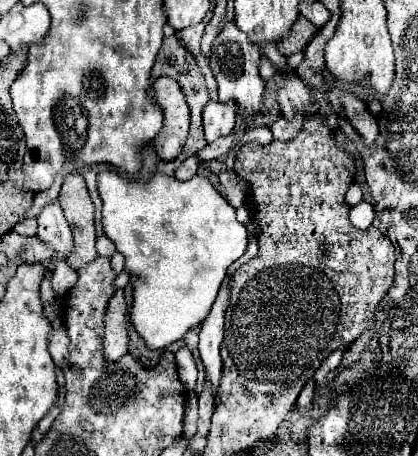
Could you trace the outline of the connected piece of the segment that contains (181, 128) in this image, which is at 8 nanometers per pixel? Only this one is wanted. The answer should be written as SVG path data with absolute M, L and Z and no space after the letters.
M160 76L154 82L154 100L162 106L164 112L164 128L152 140L154 150L162 160L174 160L188 138L190 126L190 108L186 104L184 92L176 80L168 76Z

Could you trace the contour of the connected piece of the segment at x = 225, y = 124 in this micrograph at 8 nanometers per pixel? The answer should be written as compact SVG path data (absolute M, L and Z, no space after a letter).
M208 102L204 112L204 134L206 142L214 142L220 136L228 136L236 124L236 108L234 104L222 104L222 102Z

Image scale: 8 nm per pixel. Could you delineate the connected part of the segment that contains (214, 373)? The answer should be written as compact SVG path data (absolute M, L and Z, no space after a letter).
M230 278L224 280L216 302L212 304L212 310L208 318L200 324L200 358L206 370L206 378L212 384L214 398L218 392L218 382L222 374L222 358L220 358L220 344L224 340L224 312L228 304L228 294L230 294Z

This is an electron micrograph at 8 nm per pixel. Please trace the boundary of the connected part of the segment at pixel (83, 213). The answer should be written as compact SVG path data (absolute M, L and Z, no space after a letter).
M70 174L64 180L58 202L74 234L74 252L66 262L74 270L84 268L86 264L96 260L98 252L94 248L94 204L80 174Z

